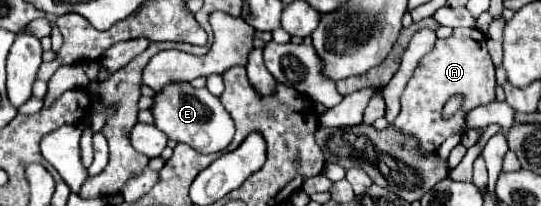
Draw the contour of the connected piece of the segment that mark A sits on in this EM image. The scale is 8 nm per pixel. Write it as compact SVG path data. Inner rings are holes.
M455 28L453 34L445 40L437 40L435 48L419 62L413 78L407 82L407 88L401 94L401 112L395 118L393 126L417 140L417 150L425 156L435 152L443 140L453 134L459 134L465 124L469 110L489 104L495 100L495 66L487 52L485 34L477 28ZM451 94L463 94L463 108L449 120L441 118L441 108Z

